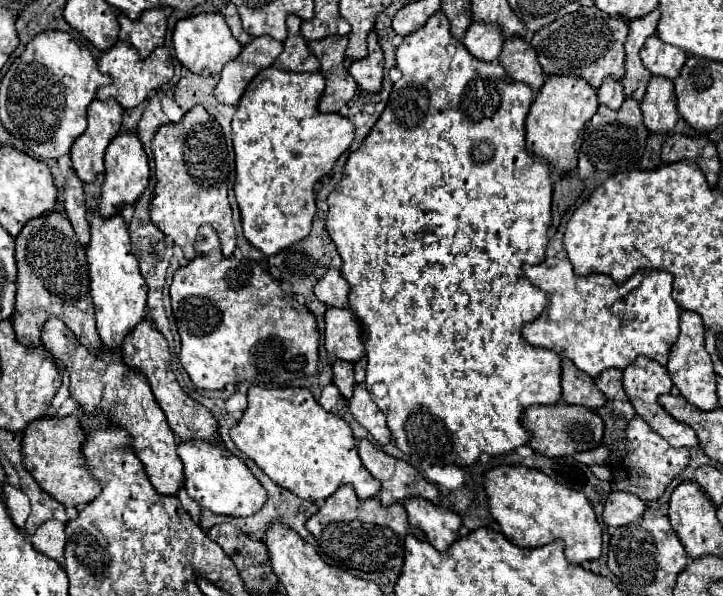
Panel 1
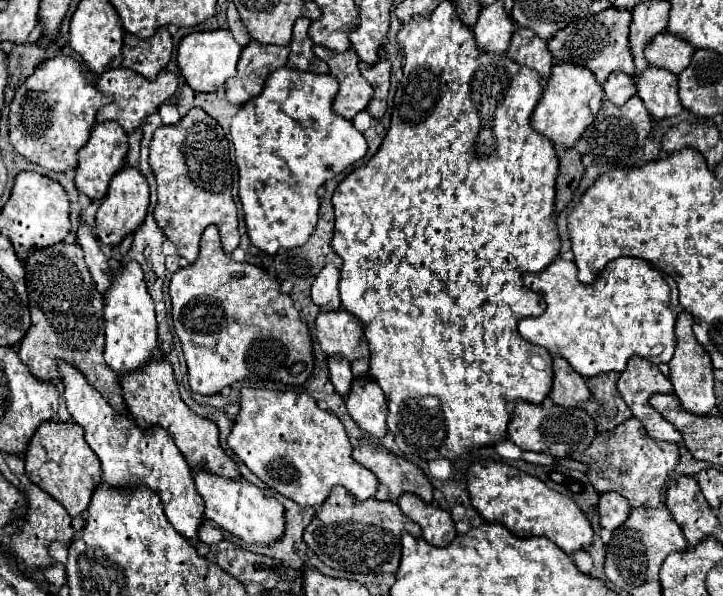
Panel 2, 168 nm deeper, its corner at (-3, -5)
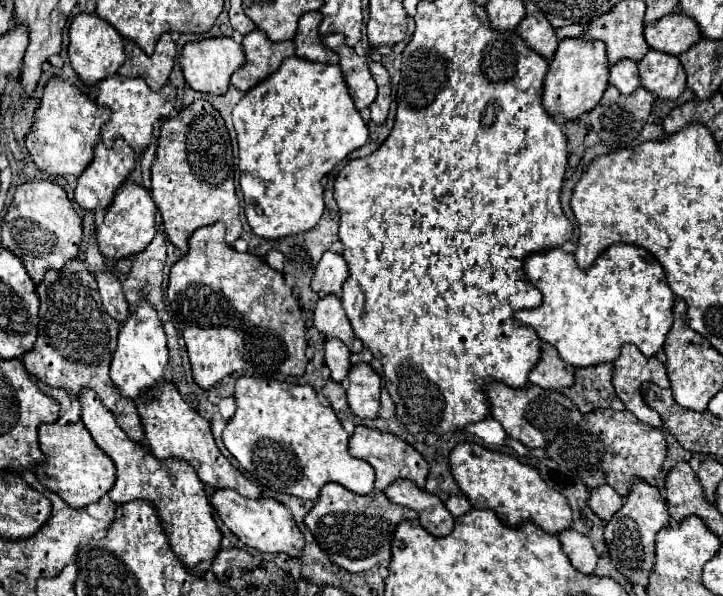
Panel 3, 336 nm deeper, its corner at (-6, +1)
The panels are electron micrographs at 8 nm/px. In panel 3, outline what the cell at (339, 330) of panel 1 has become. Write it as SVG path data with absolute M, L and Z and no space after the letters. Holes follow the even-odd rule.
M329 294L317 302L313 322L315 322L315 328L325 338L337 338L349 348L353 348L353 342L357 342L357 336L353 334L353 328L343 312L341 300L335 294Z

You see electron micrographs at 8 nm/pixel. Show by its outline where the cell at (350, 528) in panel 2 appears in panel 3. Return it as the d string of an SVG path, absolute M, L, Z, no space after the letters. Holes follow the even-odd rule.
M329 482L323 486L319 500L307 516L307 528L315 536L317 544L327 552L331 562L343 566L343 570L371 570L375 566L389 566L391 540L397 524L403 520L403 508L387 500L385 494L355 494L341 484ZM357 544L357 546L347 546Z

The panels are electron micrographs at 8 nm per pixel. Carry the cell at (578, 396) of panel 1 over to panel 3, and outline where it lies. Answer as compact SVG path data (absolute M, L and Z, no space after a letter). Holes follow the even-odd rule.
M543 342L543 356L529 374L529 382L545 390L563 390L575 384L575 368L561 360L557 348Z

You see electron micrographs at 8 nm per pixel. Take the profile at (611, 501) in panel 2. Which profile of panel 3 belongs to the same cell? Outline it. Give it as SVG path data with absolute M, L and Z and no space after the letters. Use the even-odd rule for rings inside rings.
M607 484L593 488L589 496L589 508L601 518L601 520L611 520L613 514L623 506L623 498Z

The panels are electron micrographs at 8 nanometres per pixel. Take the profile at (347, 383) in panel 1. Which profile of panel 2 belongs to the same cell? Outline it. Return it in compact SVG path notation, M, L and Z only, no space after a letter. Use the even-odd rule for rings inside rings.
M334 354L334 356L328 358L328 370L330 370L330 380L332 380L336 392L340 396L346 396L352 380L354 380L352 370L350 370L350 362L344 356Z

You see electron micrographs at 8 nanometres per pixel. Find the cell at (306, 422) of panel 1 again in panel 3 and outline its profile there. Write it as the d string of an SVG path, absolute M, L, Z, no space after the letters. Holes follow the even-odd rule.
M241 376L235 384L235 400L237 400L237 412L223 430L223 444L257 482L261 482L269 490L293 494L297 498L311 502L319 498L319 490L329 482L337 482L355 494L373 492L373 482L375 482L373 468L367 466L365 460L353 458L349 454L347 450L349 434L343 430L333 408L323 406L317 400L317 392L311 386L297 386L270 378Z

